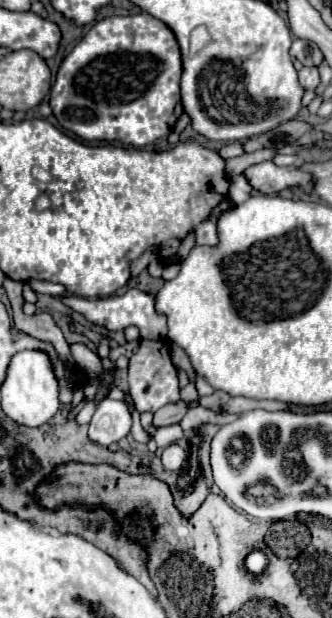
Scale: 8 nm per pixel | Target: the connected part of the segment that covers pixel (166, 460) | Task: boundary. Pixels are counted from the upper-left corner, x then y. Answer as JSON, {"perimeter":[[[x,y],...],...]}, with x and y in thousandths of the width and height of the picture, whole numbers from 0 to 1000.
{"perimeter":[[[509,720],[509,723],[491,730],[491,736],[485,736],[491,756],[497,756],[503,762],[533,762],[533,759],[545,759],[545,752],[557,749],[557,743],[563,743],[563,733],[557,733],[551,723],[539,723],[539,720]]]}

